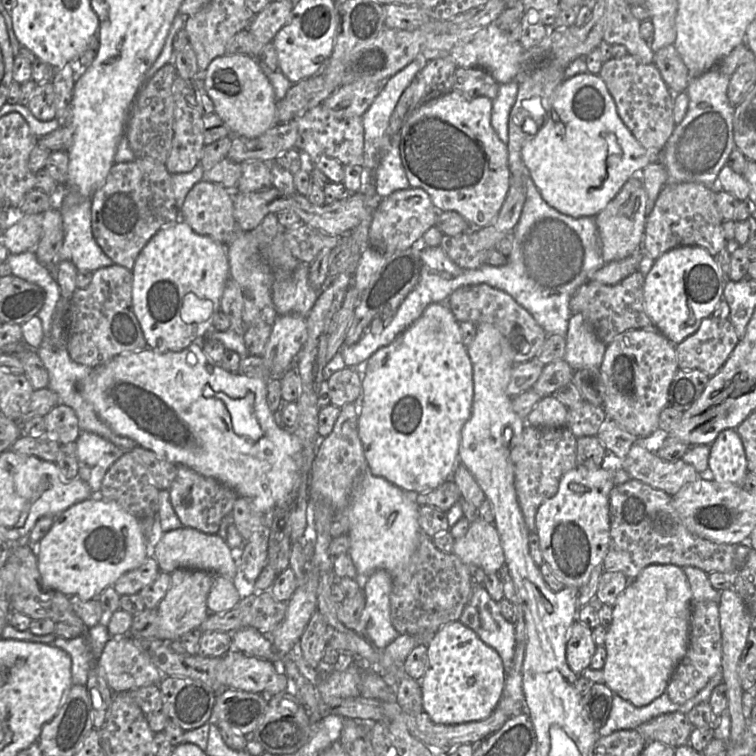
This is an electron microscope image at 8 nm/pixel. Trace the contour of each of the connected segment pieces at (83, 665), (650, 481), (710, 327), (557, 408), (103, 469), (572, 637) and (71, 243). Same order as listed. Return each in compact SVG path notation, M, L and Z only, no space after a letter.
M101 623L87 629L85 633L73 639L56 637L52 644L67 652L71 657L73 684L86 686L90 668L110 639L107 626Z
M641 440L631 446L622 460L622 468L633 479L663 490L671 496L685 484L700 477L696 469L682 458L676 461L662 460L655 452L648 450Z
M709 316L693 334L675 345L679 369L698 369L711 377L724 365L738 341L729 319Z
M555 395L543 397L526 418L534 427L560 428L567 426L567 407Z
M81 431L76 443L78 460L78 476L86 482L94 495L99 494L102 480L110 466L119 459L125 450L113 444L111 441L93 432Z
M574 621L566 645L566 661L576 675L589 668L596 647L592 629L581 621Z
M67 187L61 204L61 214L63 218L64 241L57 255L54 257L54 265L64 260L71 261L78 271L91 271L113 265L101 247L95 241L91 227L91 197L84 197L77 191Z

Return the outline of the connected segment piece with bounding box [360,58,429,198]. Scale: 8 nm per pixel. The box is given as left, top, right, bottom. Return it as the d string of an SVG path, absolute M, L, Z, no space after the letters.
M417 58L397 74L387 79L373 103L360 117L364 129L362 165L366 170L366 178L368 178L369 174L373 179L376 192L381 198L385 198L397 190L410 187L400 157L399 133L395 136L389 135L389 124L401 95L411 82L416 79L427 62L429 61Z

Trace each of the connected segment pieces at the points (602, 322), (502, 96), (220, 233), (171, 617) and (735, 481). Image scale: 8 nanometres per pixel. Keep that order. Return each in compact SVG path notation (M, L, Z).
M635 271L620 282L612 285L588 281L573 293L569 308L572 313L581 313L597 337L606 345L617 335L630 329L644 329L660 333L644 308L644 275Z
M513 80L507 84L501 84L497 97L492 103L491 125L499 139L508 143L508 122L511 109L516 101L518 83Z
M201 180L186 195L179 218L197 234L227 245L237 228L232 193L221 184Z
M180 568L170 573L170 586L156 607L158 613L158 639L175 640L186 632L198 628L208 616L207 598L214 574L200 569Z
M735 429L721 431L710 444L708 476L721 484L742 486L747 469L742 440Z

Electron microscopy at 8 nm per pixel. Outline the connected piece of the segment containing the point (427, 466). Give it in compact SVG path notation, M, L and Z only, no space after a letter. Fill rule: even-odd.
M446 303L430 304L422 315L396 337L392 343L378 349L362 366L361 373L362 396L360 399L358 432L371 473L374 476L386 479L405 491L418 494L430 492L449 480L459 464L459 448L462 429L471 416L474 397L472 362L468 355L467 347L463 344L459 321L455 318L449 306Z

